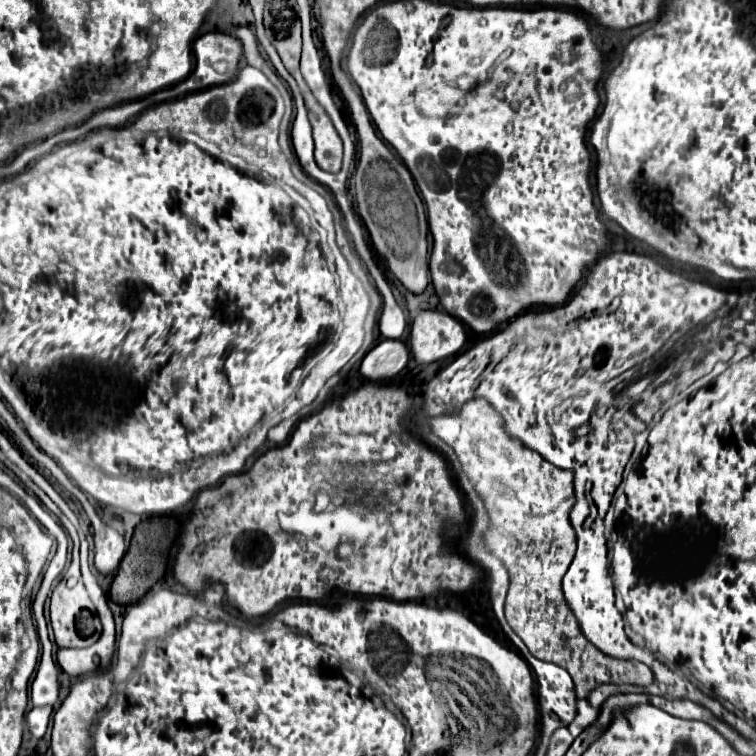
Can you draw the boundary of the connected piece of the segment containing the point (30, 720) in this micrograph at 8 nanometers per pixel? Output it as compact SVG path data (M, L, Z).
M41 706L41 708L31 708L31 712L27 714L27 726L29 726L29 732L35 736L35 738L43 738L45 730L47 730L47 724L49 724L49 716L51 716L51 706Z

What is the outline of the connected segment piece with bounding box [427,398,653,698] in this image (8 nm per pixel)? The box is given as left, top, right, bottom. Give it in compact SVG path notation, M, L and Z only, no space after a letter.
M473 398L463 404L459 412L453 414L441 414L427 420L431 432L441 438L445 444L453 448L453 452L459 456L459 462L463 466L463 472L467 474L469 482L473 484L475 492L481 496L487 516L489 516L489 528L483 536L485 550L497 556L509 570L509 598L505 602L505 618L509 626L515 630L515 634L527 644L529 652L545 662L553 662L561 668L565 668L573 682L575 692L583 698L599 686L599 684L639 684L647 686L653 682L653 672L637 660L619 660L613 656L603 654L599 648L593 648L593 644L583 636L579 630L575 614L569 610L561 580L575 556L577 550L577 536L569 520L569 512L575 506L575 488L573 488L573 470L561 470L553 466L551 462L543 460L537 452L523 446L517 438L513 438L503 424L501 414L485 400L485 398Z

